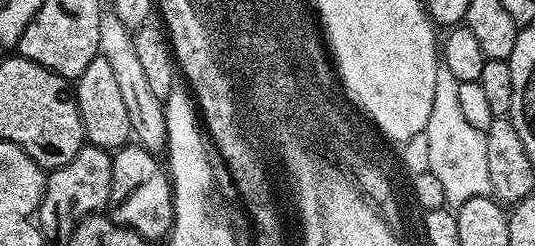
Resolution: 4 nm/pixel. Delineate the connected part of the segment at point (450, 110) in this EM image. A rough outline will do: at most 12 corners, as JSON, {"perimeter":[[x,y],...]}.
{"perimeter":[[440,64],[423,132],[428,172],[458,209],[488,196],[486,134]]}

